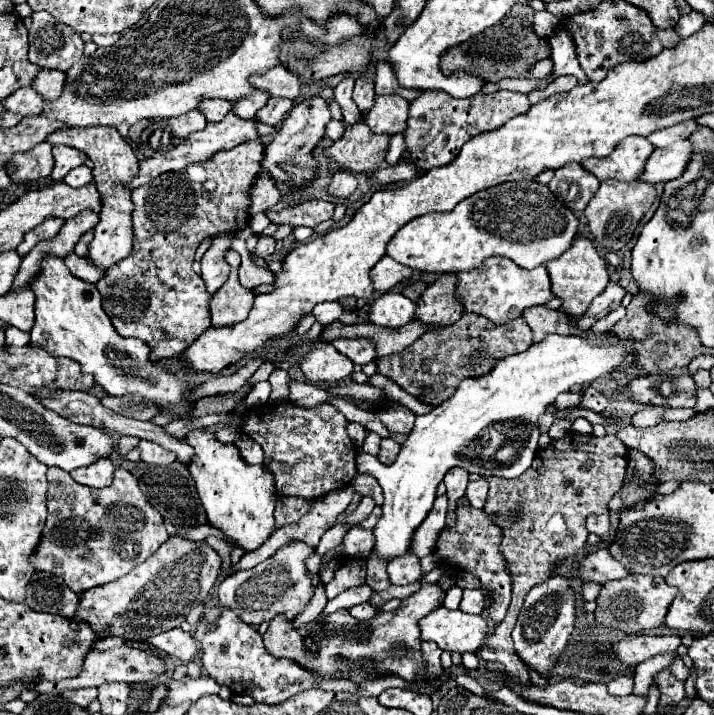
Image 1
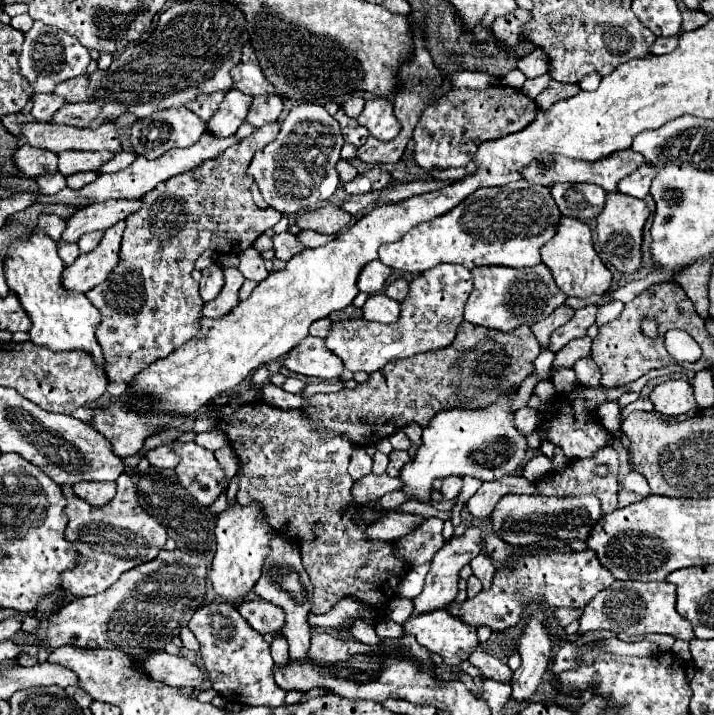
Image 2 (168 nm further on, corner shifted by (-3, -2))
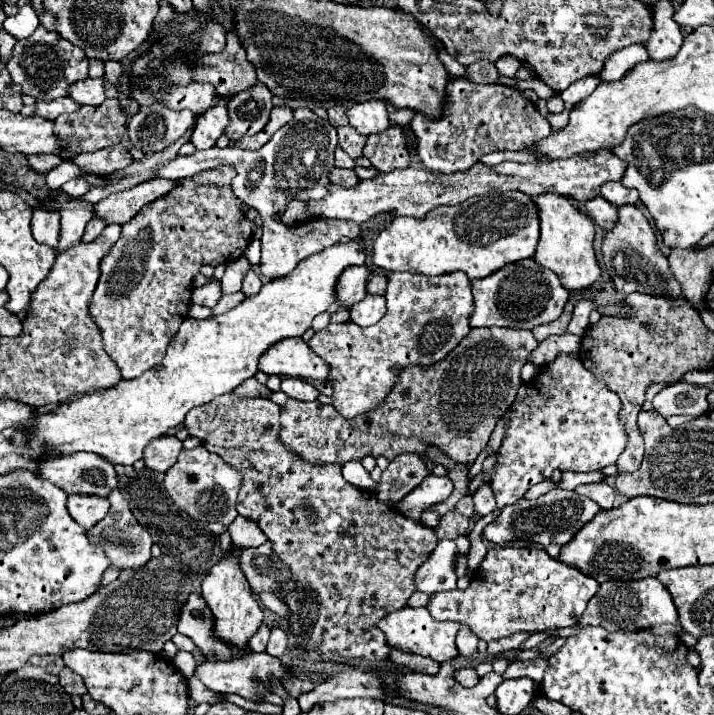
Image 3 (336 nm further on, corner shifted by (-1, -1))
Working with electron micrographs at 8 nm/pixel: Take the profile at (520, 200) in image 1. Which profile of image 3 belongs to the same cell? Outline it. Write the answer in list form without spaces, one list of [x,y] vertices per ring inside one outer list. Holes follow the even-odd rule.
[[[517,191],[487,193],[479,197],[469,197],[465,203],[459,203],[453,207],[443,205],[439,209],[433,209],[431,213],[427,213],[423,221],[413,217],[397,217],[373,241],[371,261],[373,265],[385,271],[409,271],[409,273],[421,273],[427,277],[463,271],[469,277],[469,281],[475,281],[495,273],[497,269],[503,269],[509,263],[533,257],[537,241],[539,241],[539,217],[529,195],[523,195]]]

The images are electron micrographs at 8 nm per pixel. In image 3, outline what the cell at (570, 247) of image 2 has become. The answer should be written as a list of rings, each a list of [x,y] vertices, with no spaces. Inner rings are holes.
[[[541,193],[533,197],[533,203],[537,205],[539,213],[539,227],[541,237],[535,251],[535,261],[547,269],[551,269],[561,285],[567,291],[579,291],[591,287],[601,277],[601,269],[595,259],[593,251],[593,237],[595,237],[595,223],[589,219],[589,215],[577,207],[573,207],[565,197],[557,193]]]

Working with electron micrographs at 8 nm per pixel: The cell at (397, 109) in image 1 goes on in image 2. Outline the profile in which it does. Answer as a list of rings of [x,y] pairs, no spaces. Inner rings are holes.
[[[385,98],[367,100],[365,110],[357,118],[361,126],[369,130],[371,136],[379,140],[393,140],[399,134],[399,120],[393,114],[393,104]]]

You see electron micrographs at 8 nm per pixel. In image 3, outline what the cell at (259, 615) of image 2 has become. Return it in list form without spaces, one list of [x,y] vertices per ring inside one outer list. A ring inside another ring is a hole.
[[[261,625],[261,629],[251,637],[249,647],[251,647],[251,651],[261,653],[261,651],[265,651],[267,641],[269,641],[269,627],[267,627],[267,625]]]

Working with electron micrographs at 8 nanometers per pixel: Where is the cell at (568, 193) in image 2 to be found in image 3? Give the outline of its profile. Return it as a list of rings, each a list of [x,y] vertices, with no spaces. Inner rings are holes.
[[[593,197],[585,203],[577,203],[573,199],[569,199],[575,207],[583,209],[603,231],[609,231],[613,229],[613,225],[617,223],[617,207],[611,205],[609,201],[605,201],[603,197]]]

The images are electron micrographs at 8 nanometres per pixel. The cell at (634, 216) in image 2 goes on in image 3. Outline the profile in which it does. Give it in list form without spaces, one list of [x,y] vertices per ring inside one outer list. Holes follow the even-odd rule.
[[[635,205],[619,207],[619,221],[613,227],[613,231],[609,231],[603,239],[603,263],[613,283],[617,285],[617,293],[621,295],[647,293],[657,297],[669,297],[673,301],[685,301],[681,285],[677,285],[677,279],[669,269],[667,257],[663,257],[663,253],[657,247],[655,231],[651,229],[641,209]]]

